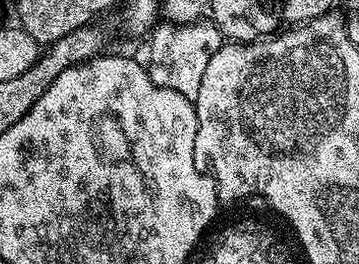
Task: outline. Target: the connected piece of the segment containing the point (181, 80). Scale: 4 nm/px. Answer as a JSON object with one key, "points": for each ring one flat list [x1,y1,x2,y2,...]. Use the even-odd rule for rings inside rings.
{"points":[[209,20,181,25,162,23,150,33,150,40,149,62,146,67,150,80,157,86,177,90,179,94,191,99,195,98,197,90,201,88,202,75,209,66,209,60,225,42,219,28]]}

